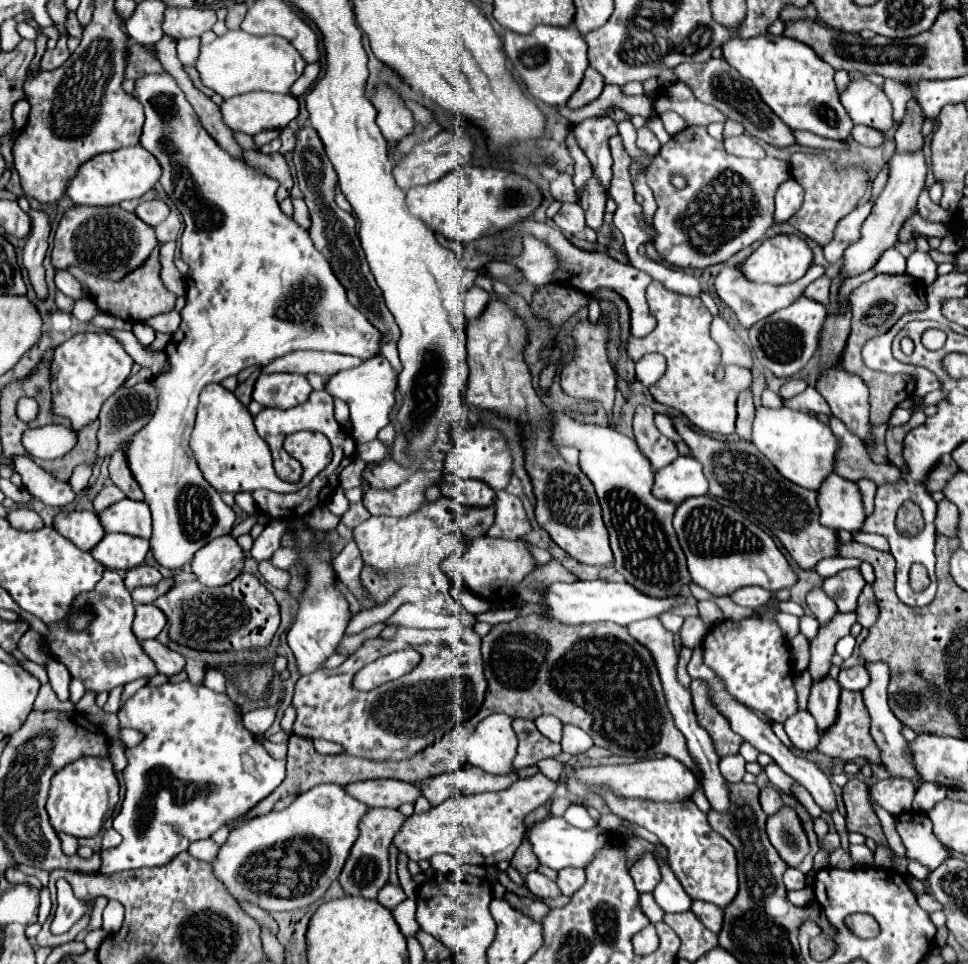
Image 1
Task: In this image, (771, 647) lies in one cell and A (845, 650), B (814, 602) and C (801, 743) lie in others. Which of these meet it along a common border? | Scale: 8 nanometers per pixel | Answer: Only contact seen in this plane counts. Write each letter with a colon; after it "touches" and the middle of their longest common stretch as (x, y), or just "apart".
A: apart
B: apart
C: touches (791, 716)

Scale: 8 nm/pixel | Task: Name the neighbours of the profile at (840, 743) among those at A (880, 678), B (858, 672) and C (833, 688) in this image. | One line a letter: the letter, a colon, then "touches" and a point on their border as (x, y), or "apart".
A: touches (870, 726)
B: touches (851, 690)
C: touches (836, 713)

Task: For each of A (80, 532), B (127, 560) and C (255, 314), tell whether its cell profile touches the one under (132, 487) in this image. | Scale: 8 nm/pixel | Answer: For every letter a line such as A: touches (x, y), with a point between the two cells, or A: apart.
A: apart
B: apart
C: touches (133, 476)

